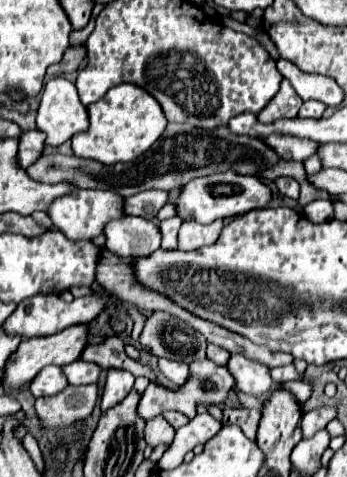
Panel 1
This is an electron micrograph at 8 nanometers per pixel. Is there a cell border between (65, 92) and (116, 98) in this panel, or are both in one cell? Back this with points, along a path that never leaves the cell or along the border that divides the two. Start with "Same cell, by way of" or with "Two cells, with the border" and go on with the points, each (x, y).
Two cells, with the border (71, 140), (74, 134), (84, 133), (86, 130), (88, 130), (89, 120), (87, 107)

